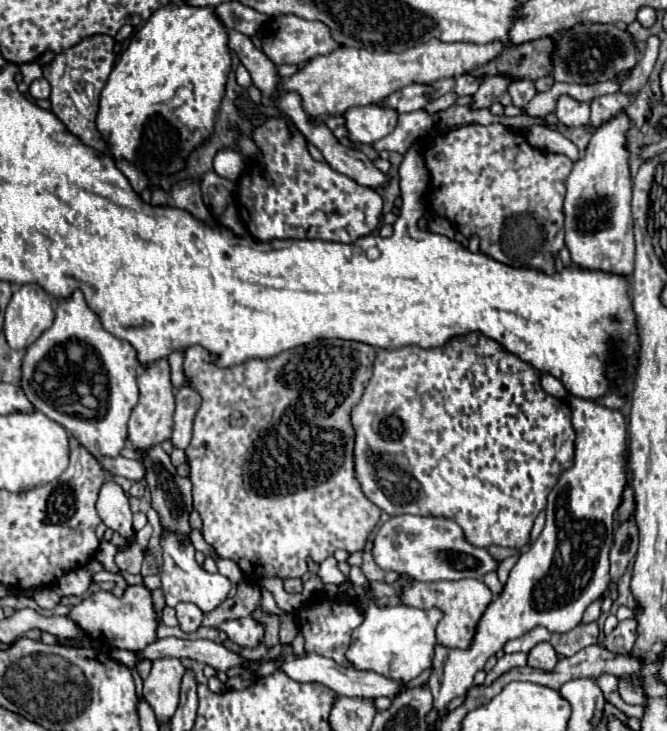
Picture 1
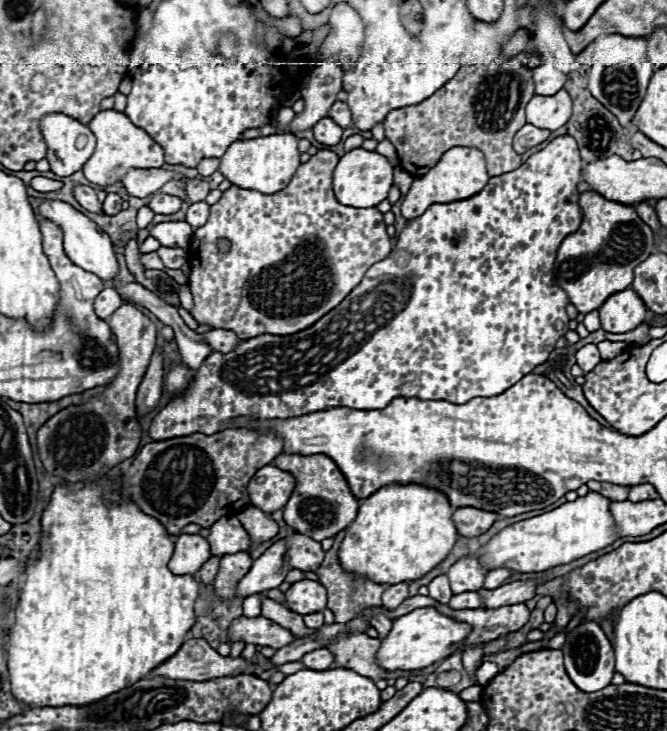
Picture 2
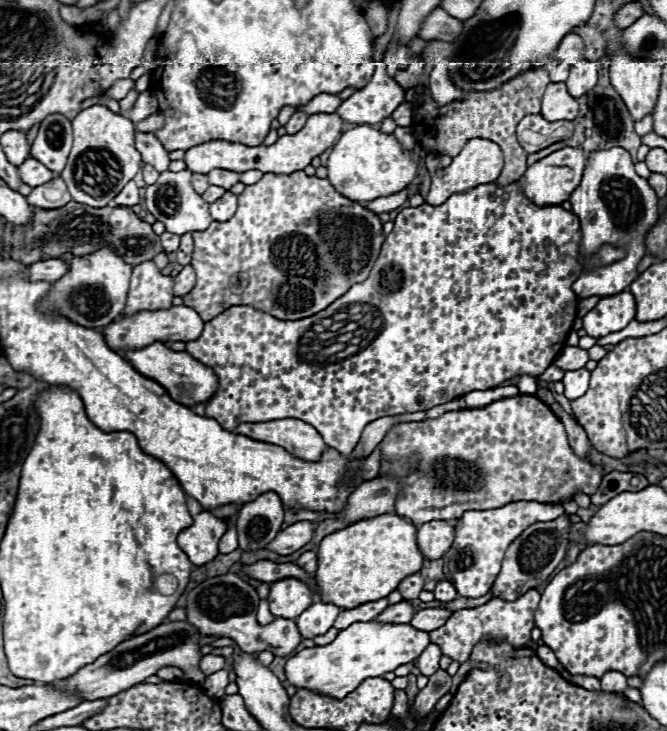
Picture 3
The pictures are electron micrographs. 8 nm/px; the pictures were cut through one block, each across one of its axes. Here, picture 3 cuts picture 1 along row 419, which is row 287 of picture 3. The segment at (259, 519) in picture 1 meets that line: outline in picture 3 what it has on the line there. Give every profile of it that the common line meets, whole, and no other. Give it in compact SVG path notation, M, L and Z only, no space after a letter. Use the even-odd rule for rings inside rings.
M302 170L292 172L292 174L272 174L272 172L264 174L256 184L246 186L246 190L242 194L238 194L238 210L228 222L212 222L210 228L206 228L202 232L194 232L192 236L194 236L194 246L196 246L194 256L192 256L192 266L196 270L198 280L196 280L196 286L192 288L192 292L188 292L182 300L184 300L184 306L194 308L202 316L204 322L208 322L214 316L222 314L226 308L240 306L240 304L254 306L254 308L258 308L262 312L272 314L278 320L302 320L302 318L314 316L320 310L324 310L326 306L330 306L334 300L338 300L344 292L348 292L350 286L354 286L354 284L368 278L368 274L370 274L370 270L372 270L372 266L374 266L374 262L376 262L376 258L380 254L382 242L384 242L382 222L374 212L360 206L358 202L352 202L352 200L340 196L326 178L306 176Z

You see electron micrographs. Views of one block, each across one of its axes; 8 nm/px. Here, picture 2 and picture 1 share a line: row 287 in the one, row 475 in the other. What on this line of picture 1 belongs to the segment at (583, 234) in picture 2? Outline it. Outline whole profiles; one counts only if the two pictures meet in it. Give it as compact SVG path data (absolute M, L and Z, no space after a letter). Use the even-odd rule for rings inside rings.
M570 398L568 400L572 408L572 424L576 430L576 452L574 462L570 468L566 468L556 486L548 494L548 506L546 506L546 526L538 540L530 546L526 554L522 554L516 562L516 566L510 570L508 582L504 584L502 592L488 604L486 612L482 614L474 638L468 648L446 648L442 644L436 646L434 662L432 662L432 674L428 678L428 688L434 696L434 708L444 714L446 704L468 692L472 686L474 674L480 672L490 656L494 656L498 650L504 648L508 640L520 638L526 632L530 632L536 626L544 626L550 632L570 632L576 628L582 620L584 610L606 590L608 586L608 552L612 544L612 524L616 510L622 504L622 494L628 484L628 418L620 410L610 410L606 406L600 406L592 400L582 398Z

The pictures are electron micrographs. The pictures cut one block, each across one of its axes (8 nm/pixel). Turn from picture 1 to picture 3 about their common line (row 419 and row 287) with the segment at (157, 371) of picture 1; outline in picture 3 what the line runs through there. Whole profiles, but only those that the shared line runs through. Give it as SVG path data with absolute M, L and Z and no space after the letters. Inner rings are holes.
M152 260L134 266L124 314L130 316L140 310L172 308L172 286L174 278L164 276Z

